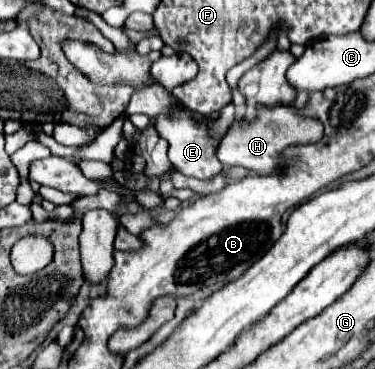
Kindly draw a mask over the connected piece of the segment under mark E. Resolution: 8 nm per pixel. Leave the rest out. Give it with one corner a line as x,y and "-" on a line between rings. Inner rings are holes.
180,110
180,112
172,112
170,116
158,116
154,120
154,126
158,128
160,136
164,140
168,140
170,148
168,148
168,158
172,162
172,166
176,170
180,170
184,176
192,176
198,180
212,180
218,172
222,172
222,162
216,158
216,148
218,142
214,138
208,136
206,126
198,124
190,112

